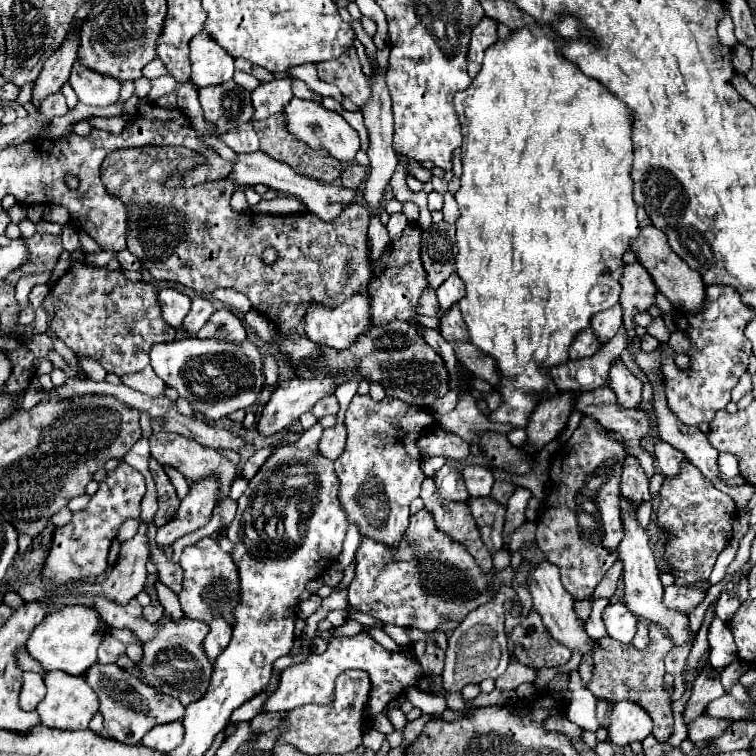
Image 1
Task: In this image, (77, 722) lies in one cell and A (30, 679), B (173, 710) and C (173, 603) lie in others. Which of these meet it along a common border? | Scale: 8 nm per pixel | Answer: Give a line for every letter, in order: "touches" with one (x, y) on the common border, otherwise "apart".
A: touches (44, 694)
B: touches (93, 690)
C: apart

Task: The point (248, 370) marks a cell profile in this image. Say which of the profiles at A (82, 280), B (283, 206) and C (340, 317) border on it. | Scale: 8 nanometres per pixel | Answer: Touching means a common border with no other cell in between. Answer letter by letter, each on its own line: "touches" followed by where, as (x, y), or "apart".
A: touches (155, 345)
B: apart
C: apart

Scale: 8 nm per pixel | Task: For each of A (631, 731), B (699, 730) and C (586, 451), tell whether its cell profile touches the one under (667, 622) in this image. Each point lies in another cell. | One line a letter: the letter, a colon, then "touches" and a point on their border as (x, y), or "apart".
A: apart
B: apart
C: touches (622, 527)

